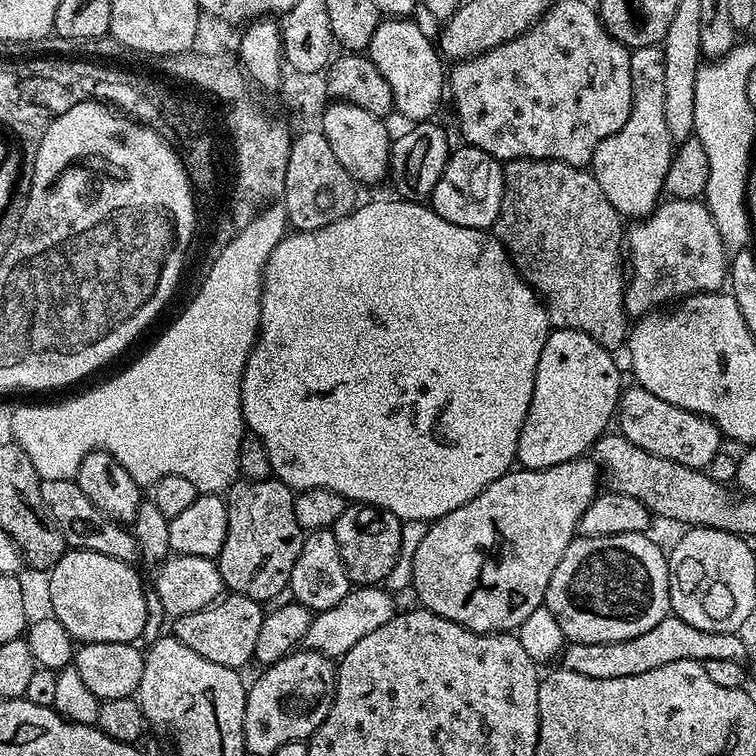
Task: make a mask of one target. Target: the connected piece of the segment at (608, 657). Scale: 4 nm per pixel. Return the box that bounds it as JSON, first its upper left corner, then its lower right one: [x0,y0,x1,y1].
[562,615,747,678]

